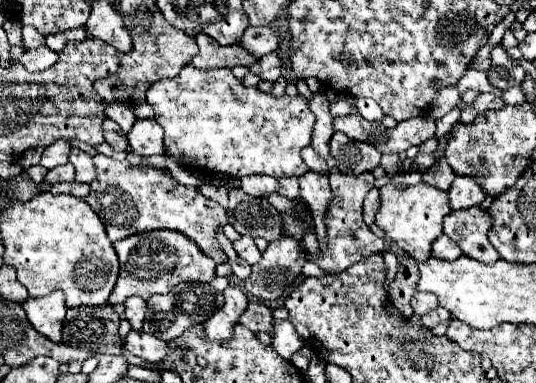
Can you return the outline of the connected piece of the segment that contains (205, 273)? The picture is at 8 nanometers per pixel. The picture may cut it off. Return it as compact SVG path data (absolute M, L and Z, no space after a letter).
M149 231L141 235L131 235L127 239L113 243L119 255L119 279L109 295L107 303L117 305L125 303L127 297L137 295L141 299L149 299L155 293L169 293L171 287L179 283L209 283L215 277L215 263L213 259L205 257L201 249L185 235L177 231Z

